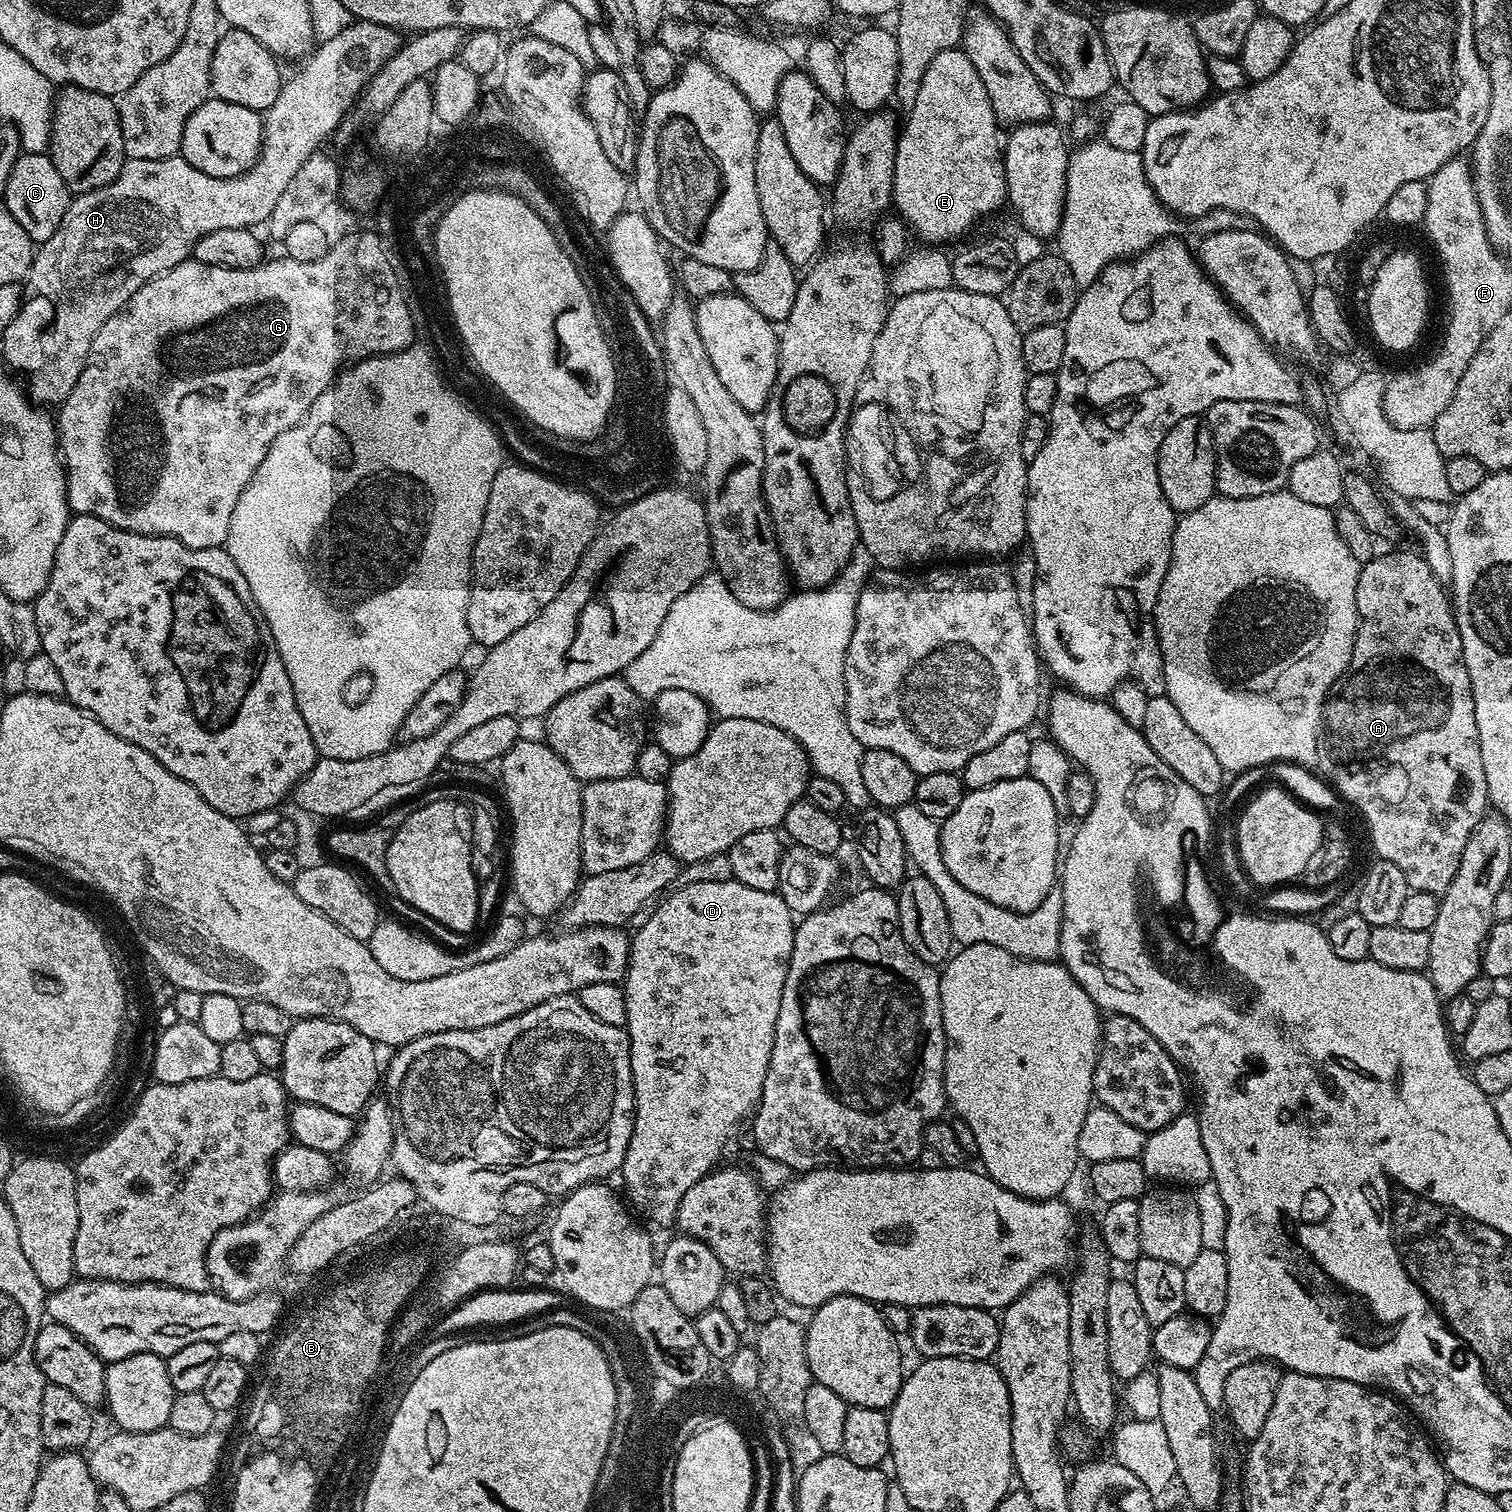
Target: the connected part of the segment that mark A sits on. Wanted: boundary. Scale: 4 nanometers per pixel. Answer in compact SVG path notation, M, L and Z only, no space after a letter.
M1414 550L1414 552L1388 552L1385 556L1383 556L1383 554L1377 554L1372 557L1370 562L1361 564L1360 573L1358 574L1358 590L1356 591L1356 609L1358 610L1358 622L1356 623L1356 637L1354 638L1352 661L1348 663L1348 671L1333 684L1330 691L1328 691L1327 698L1324 699L1324 714L1320 717L1318 758L1316 759L1315 767L1318 769L1319 775L1323 777L1336 792L1346 798L1351 798L1351 800L1355 801L1355 804L1360 804L1360 808L1364 809L1364 812L1367 812L1368 820L1371 821L1372 828L1366 836L1369 841L1372 841L1372 848L1377 852L1375 855L1386 862L1394 862L1394 866L1398 866L1398 870L1402 870L1402 874L1406 874L1406 882L1411 891L1429 892L1439 897L1450 886L1450 882L1454 880L1454 874L1458 872L1458 862L1462 862L1462 850L1466 850L1466 842L1470 842L1470 834L1474 834L1478 822L1484 819L1490 808L1488 803L1488 787L1486 786L1486 770L1482 770L1482 750L1478 746L1478 722L1474 718L1474 694L1470 686L1470 674L1464 665L1464 647L1462 646L1460 631L1456 625L1456 613L1445 585L1440 584L1438 578L1431 572L1430 566L1424 561L1423 555L1416 550Z

